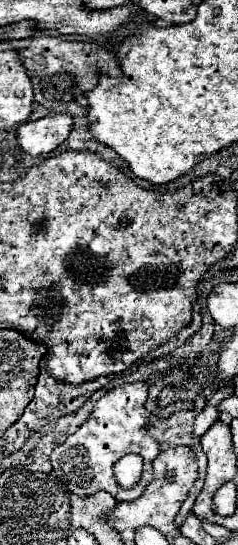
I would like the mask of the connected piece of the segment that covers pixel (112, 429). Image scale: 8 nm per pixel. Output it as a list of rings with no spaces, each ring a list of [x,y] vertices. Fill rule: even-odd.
[[[131,382],[125,386],[119,386],[115,390],[109,390],[105,396],[101,396],[95,404],[93,414],[89,416],[87,424],[83,424],[71,438],[67,438],[59,448],[55,448],[55,452],[51,454],[51,464],[53,464],[53,472],[57,474],[57,478],[61,482],[65,482],[65,486],[69,488],[69,492],[77,494],[77,496],[93,496],[99,490],[109,492],[111,496],[115,496],[116,501],[133,501],[144,492],[145,488],[153,478],[152,462],[155,456],[167,448],[177,446],[189,446],[195,454],[197,454],[198,478],[193,484],[187,500],[182,504],[175,521],[178,528],[181,527],[183,519],[191,513],[193,505],[203,488],[207,473],[207,457],[203,454],[199,440],[193,439],[193,425],[197,414],[202,412],[205,407],[204,398],[184,398],[183,400],[191,400],[193,408],[189,411],[180,411],[175,413],[169,420],[159,420],[153,414],[149,414],[145,410],[145,400],[147,400],[147,390],[149,384],[147,382]],[[125,454],[138,454],[144,460],[144,469],[140,482],[133,488],[123,488],[119,486],[119,482],[113,476],[113,464],[125,456]]]

